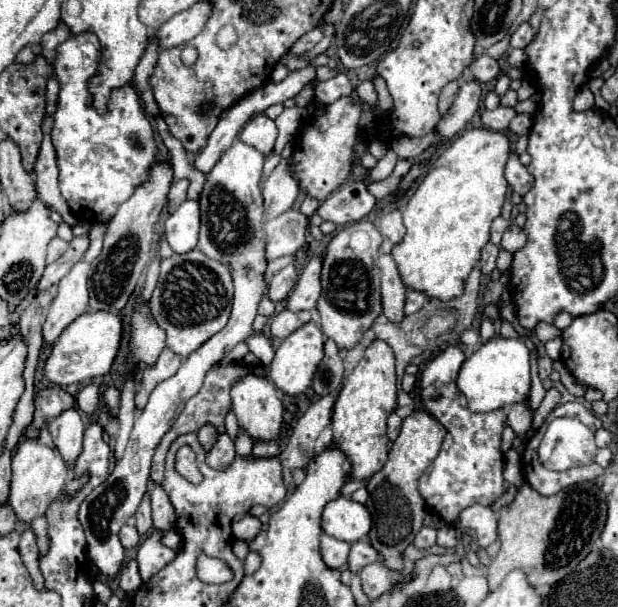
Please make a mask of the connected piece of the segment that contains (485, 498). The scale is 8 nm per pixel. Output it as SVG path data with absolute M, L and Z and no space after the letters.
M446 347L442 353L438 353L422 371L420 375L420 399L422 399L422 405L424 409L434 417L438 419L444 427L446 427L446 437L444 437L444 443L442 443L442 449L438 453L438 457L432 461L432 465L424 471L424 475L420 477L418 481L418 491L422 495L422 499L426 501L428 509L438 513L446 523L454 525L460 511L464 507L470 507L470 505L486 505L486 507L492 507L494 501L504 493L504 477L502 477L502 471L504 471L504 455L502 455L502 449L500 449L500 443L502 443L502 431L506 427L506 411L504 409L496 409L496 411L490 411L488 417L482 415L482 413L472 413L468 409L468 403L464 399L464 395L458 391L456 387L456 375L464 363L464 353L460 347Z

